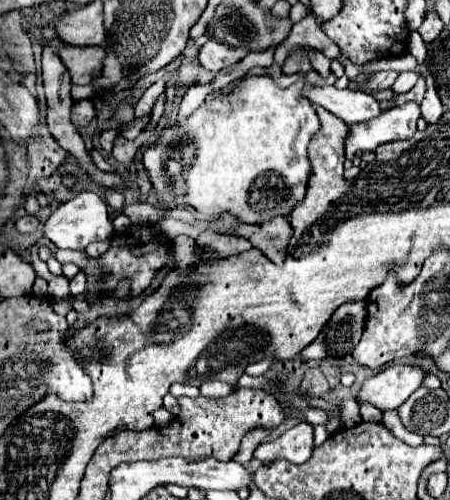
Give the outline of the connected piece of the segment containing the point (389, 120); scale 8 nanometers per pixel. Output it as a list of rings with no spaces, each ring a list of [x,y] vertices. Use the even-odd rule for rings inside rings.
[[[415,101],[403,103],[389,111],[383,111],[371,123],[353,125],[349,137],[345,141],[345,155],[349,161],[355,159],[357,153],[375,151],[381,143],[409,139],[417,131],[417,119],[421,117],[419,105]]]

